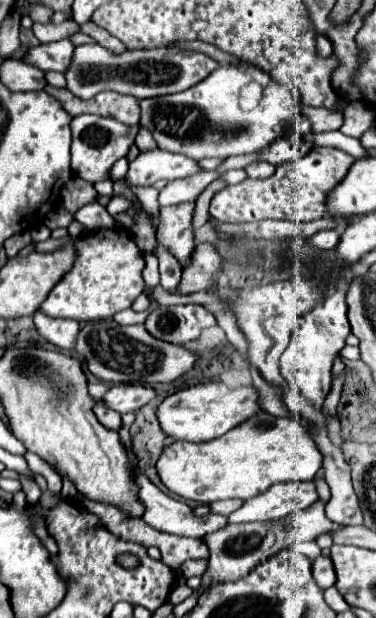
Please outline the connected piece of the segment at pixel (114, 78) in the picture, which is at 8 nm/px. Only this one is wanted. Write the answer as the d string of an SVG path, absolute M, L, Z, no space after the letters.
M101 44L75 46L69 68L65 70L67 88L79 98L91 98L103 90L115 90L135 98L155 98L163 94L183 92L205 80L219 64L201 52L179 48L153 48L153 50L125 50L113 52Z

